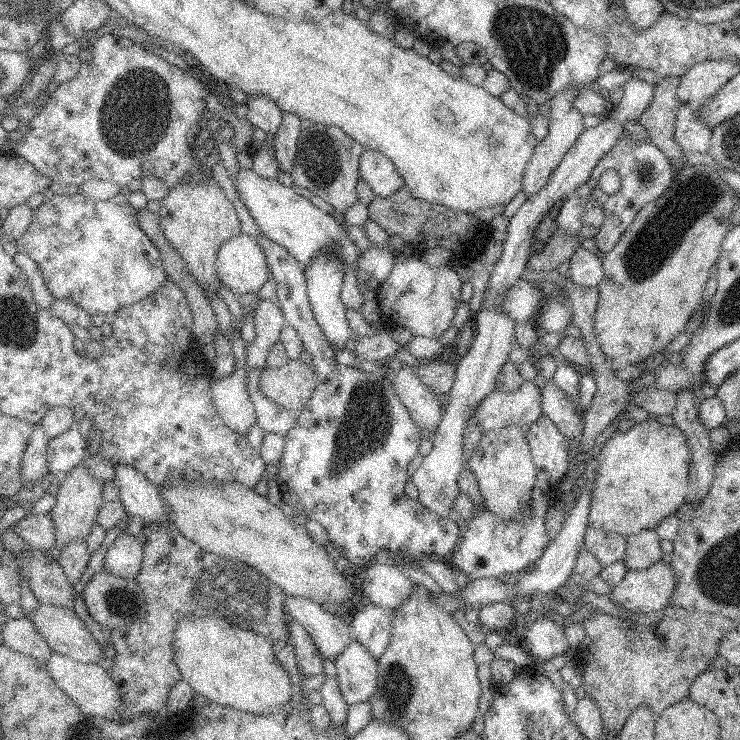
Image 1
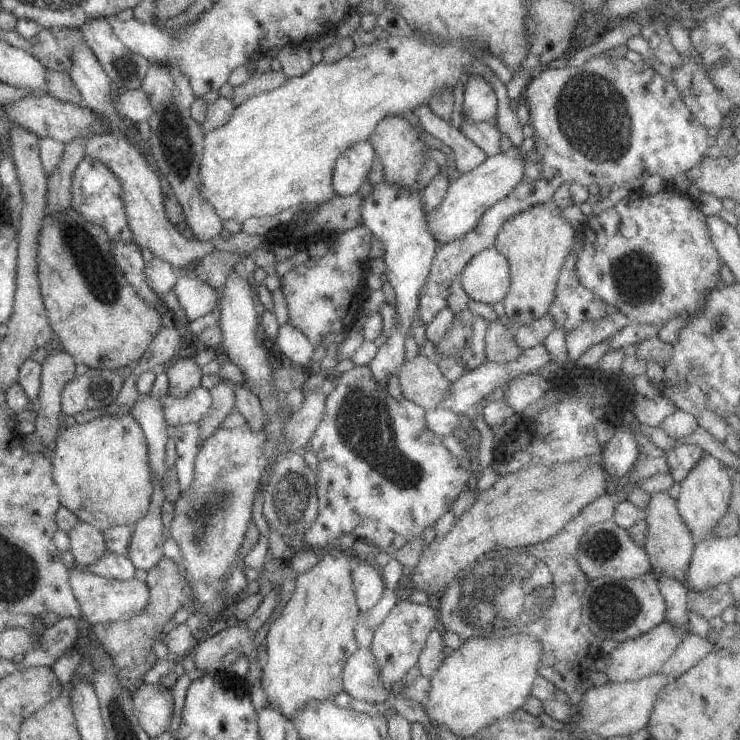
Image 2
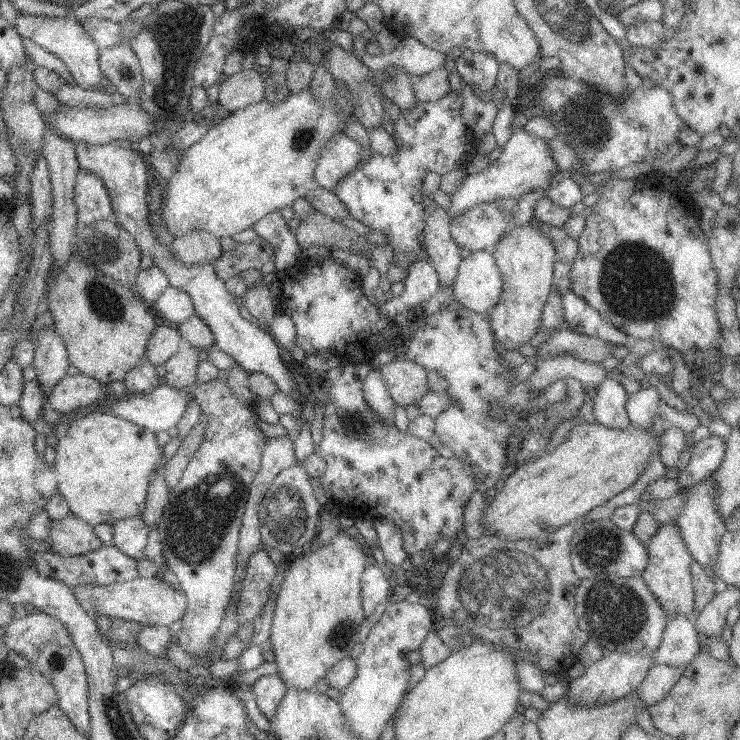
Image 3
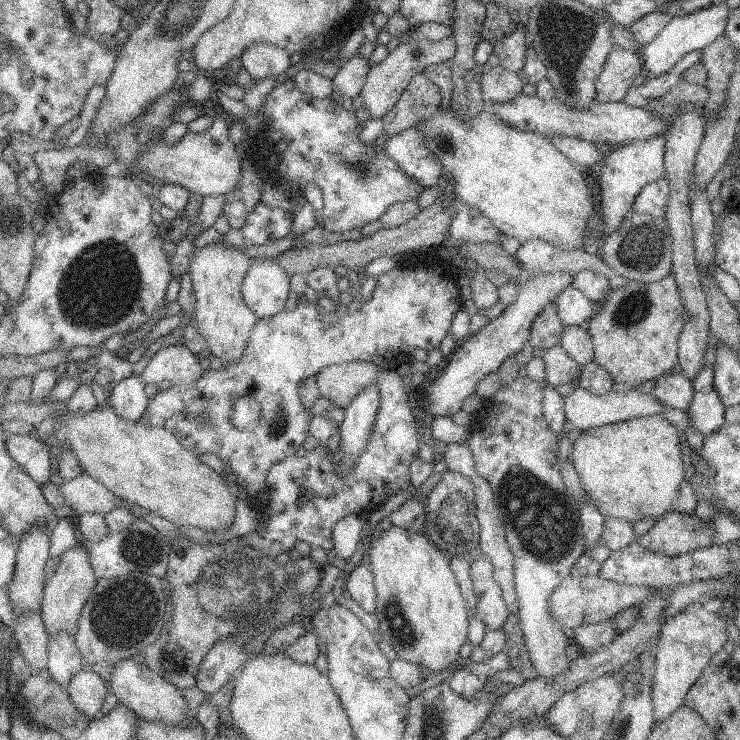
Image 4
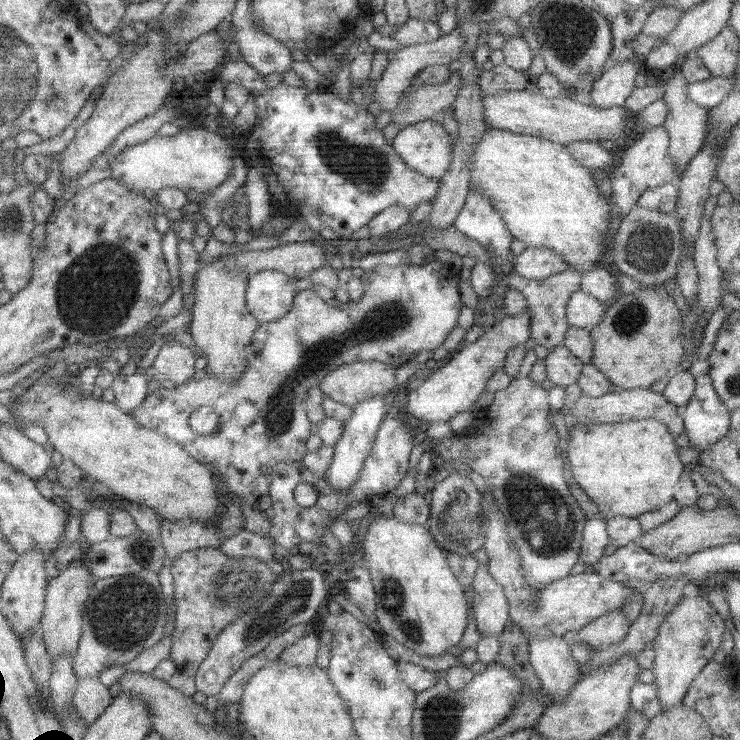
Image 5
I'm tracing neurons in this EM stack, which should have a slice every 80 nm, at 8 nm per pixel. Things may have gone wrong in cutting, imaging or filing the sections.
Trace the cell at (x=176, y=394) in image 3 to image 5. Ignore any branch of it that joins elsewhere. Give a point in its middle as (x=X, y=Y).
(x=632, y=405)

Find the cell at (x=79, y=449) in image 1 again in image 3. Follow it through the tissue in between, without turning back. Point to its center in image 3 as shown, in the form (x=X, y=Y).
(x=705, y=455)

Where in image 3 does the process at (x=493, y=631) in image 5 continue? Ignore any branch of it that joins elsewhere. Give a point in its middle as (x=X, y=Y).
(x=260, y=571)

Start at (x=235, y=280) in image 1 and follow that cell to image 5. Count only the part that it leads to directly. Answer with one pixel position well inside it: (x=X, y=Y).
(x=272, y=294)

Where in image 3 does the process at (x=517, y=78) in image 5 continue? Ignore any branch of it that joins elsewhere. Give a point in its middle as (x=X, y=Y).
(x=245, y=87)

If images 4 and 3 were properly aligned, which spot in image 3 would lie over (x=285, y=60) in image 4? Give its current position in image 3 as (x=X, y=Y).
(x=454, y=60)

